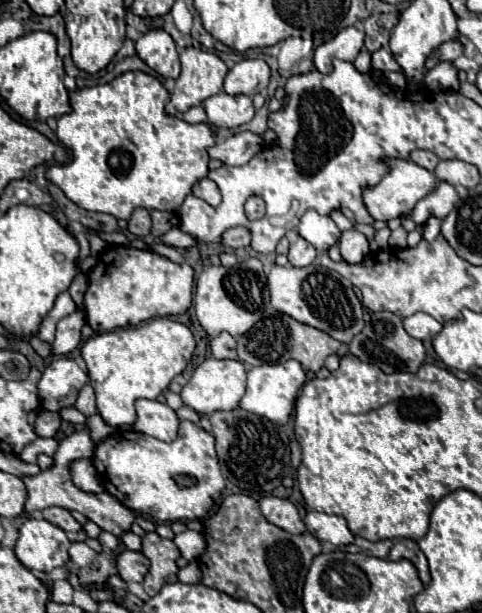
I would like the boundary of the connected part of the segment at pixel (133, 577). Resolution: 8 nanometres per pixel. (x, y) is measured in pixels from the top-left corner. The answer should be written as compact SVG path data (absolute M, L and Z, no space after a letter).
M123 551L117 557L117 571L121 575L123 581L137 581L141 583L143 577L149 571L149 561L143 553L135 553L135 551Z

